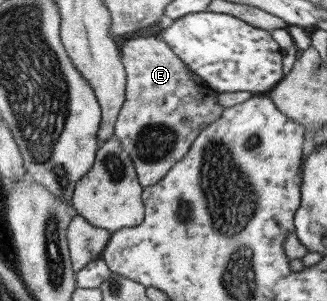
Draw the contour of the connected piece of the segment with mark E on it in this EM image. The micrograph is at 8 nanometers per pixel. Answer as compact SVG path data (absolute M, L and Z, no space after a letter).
M129 39L121 45L119 55L125 71L124 102L114 123L113 136L131 159L139 185L143 188L155 185L175 162L187 154L197 134L220 116L223 107L217 103L216 91L195 84L190 79L188 67L161 39Z

